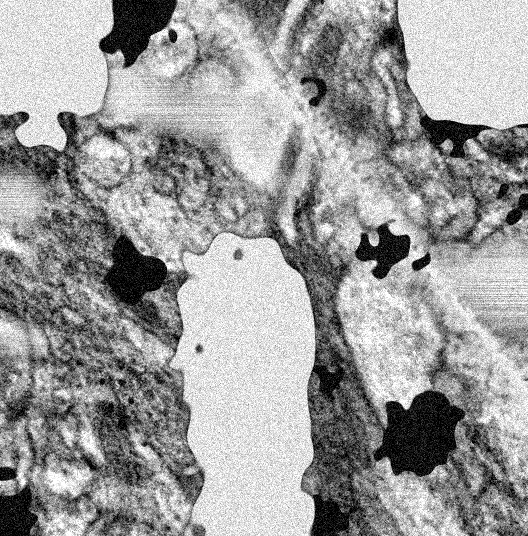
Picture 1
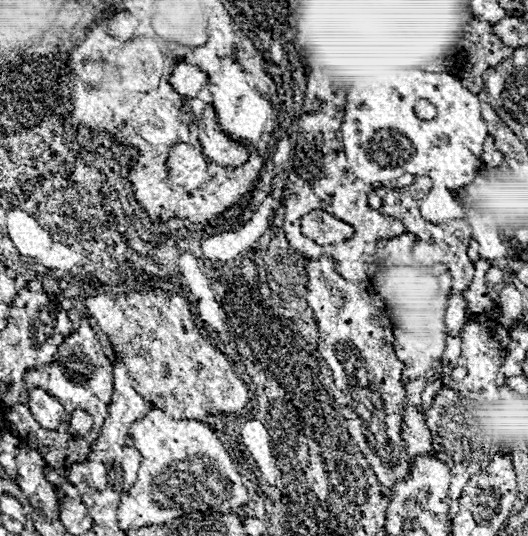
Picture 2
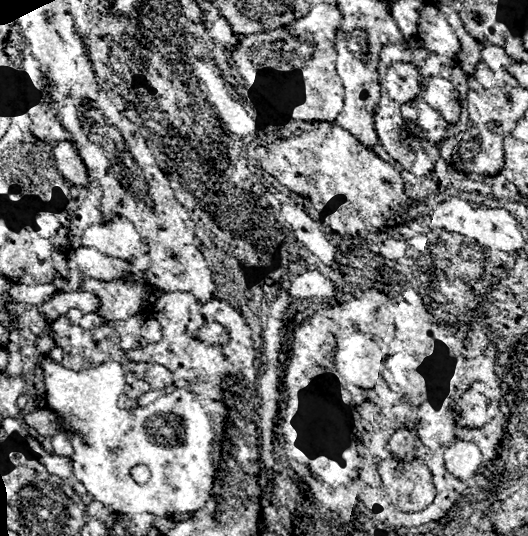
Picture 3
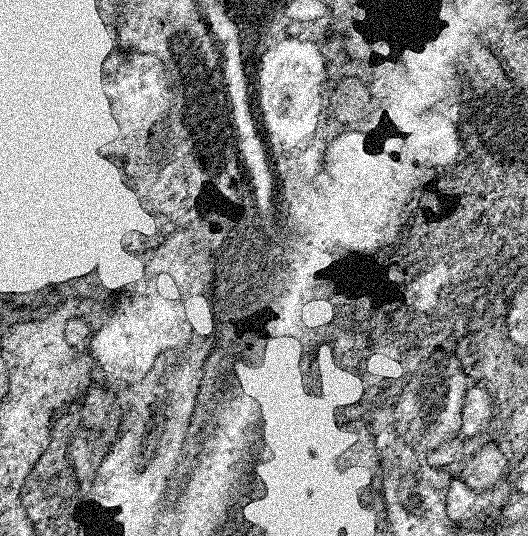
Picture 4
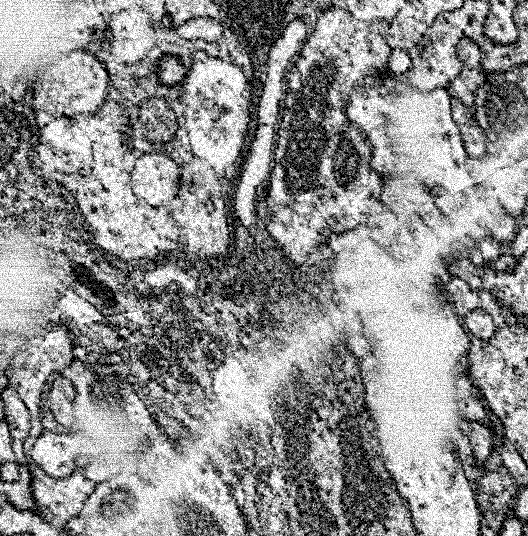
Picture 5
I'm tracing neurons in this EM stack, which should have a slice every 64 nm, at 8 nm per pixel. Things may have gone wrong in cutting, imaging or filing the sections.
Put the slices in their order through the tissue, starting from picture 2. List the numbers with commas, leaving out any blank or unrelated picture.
2, 3, 4, 5, 1

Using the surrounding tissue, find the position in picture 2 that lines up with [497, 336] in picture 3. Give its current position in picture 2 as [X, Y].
[60, 136]

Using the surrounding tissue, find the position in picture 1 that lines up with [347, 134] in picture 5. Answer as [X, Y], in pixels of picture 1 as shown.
[357, 94]

